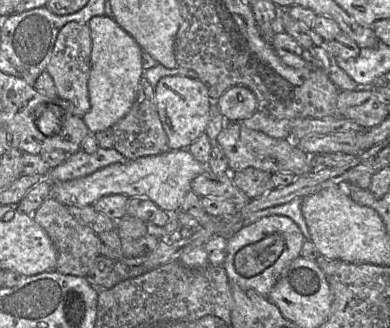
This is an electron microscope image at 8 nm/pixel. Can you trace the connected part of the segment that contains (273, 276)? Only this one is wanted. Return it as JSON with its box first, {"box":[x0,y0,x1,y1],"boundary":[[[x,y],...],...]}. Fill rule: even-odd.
{"box":[222,216,306,297],"boundary":[[[266,216],[241,228],[227,239],[227,256],[222,264],[231,283],[267,297],[282,271],[296,258],[306,239],[297,224],[286,216]]]}

